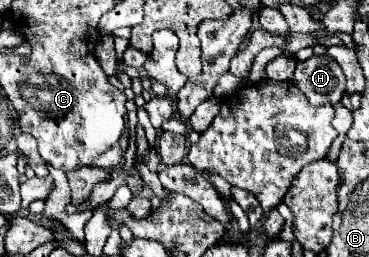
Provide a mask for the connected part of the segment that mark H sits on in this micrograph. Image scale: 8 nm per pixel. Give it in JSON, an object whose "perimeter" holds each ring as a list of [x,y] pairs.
{"perimeter":[[[314,54],[306,62],[298,62],[292,80],[313,106],[338,104],[344,94],[342,68],[326,54]]]}

